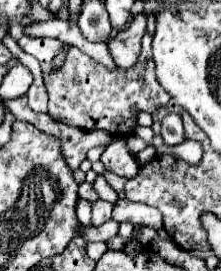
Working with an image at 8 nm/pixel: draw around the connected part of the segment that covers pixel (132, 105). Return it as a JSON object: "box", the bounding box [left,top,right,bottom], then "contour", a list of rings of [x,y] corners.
{"box":[19,32,169,138],"contour":[[[145,32],[141,40],[141,54],[135,66],[129,70],[107,70],[101,66],[97,60],[89,58],[75,46],[69,50],[67,60],[59,72],[49,72],[51,68],[51,58],[61,50],[61,42],[53,38],[29,38],[21,36],[19,38],[19,48],[31,56],[35,56],[41,62],[43,74],[45,74],[45,86],[49,92],[49,116],[57,122],[63,122],[67,126],[77,126],[81,130],[89,130],[91,126],[95,130],[105,130],[113,134],[115,138],[119,136],[131,136],[133,128],[137,124],[137,114],[139,112],[153,112],[159,106],[165,106],[169,102],[169,94],[157,84],[155,78],[155,64],[151,58],[151,34]]]}

